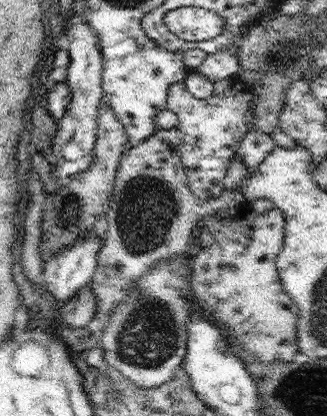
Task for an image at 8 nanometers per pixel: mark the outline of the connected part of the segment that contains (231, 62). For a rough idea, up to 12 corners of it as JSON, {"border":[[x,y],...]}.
{"border":[[233,45],[207,58],[197,71],[212,82],[237,74],[240,67],[236,49]]}

